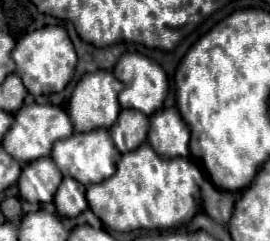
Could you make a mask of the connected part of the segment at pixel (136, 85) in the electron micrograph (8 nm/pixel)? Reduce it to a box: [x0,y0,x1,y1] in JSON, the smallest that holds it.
[114,53,168,115]

